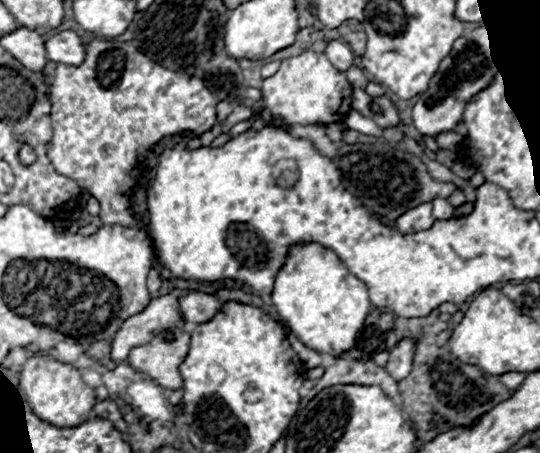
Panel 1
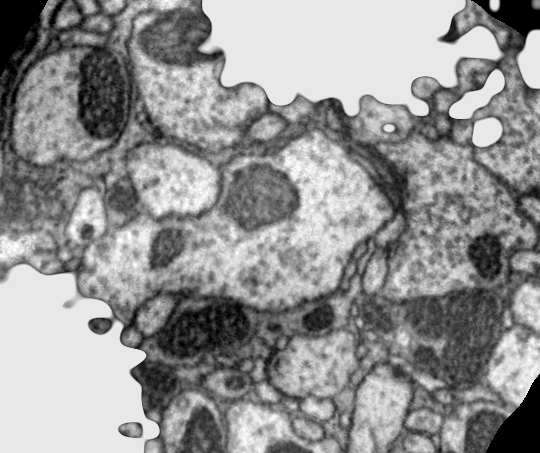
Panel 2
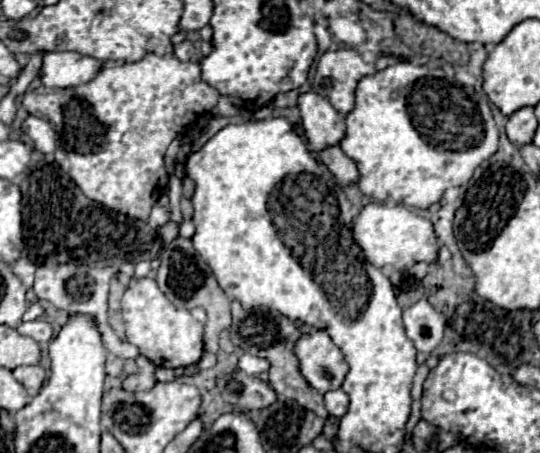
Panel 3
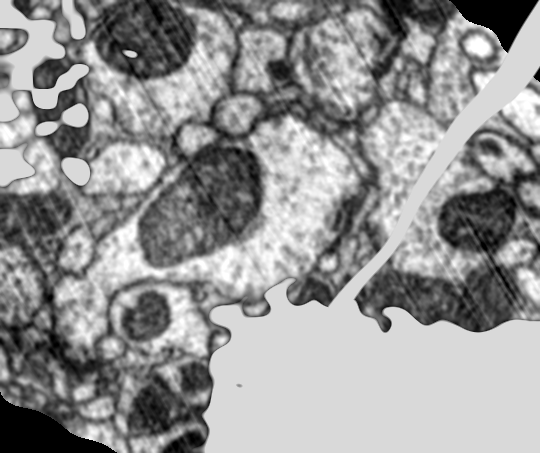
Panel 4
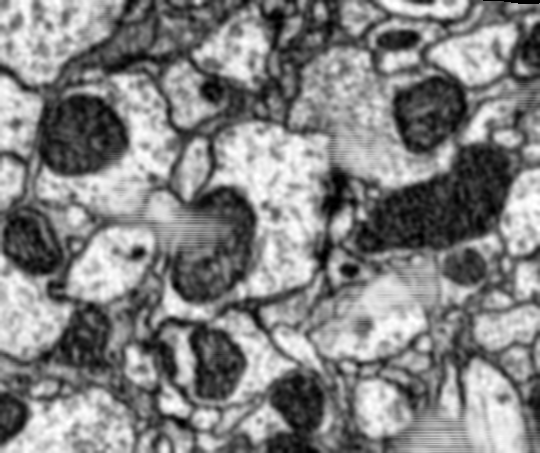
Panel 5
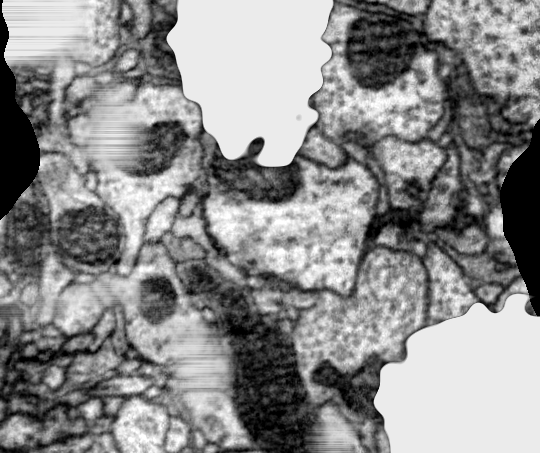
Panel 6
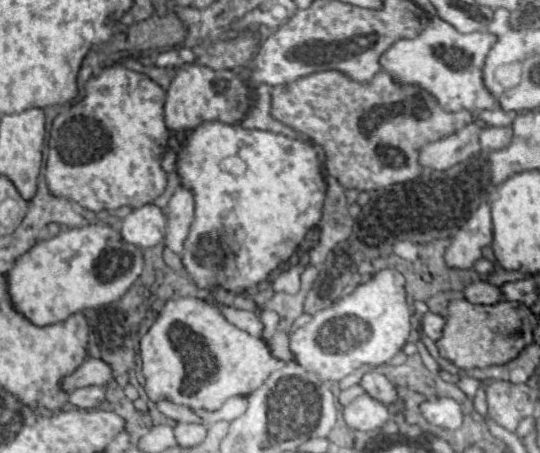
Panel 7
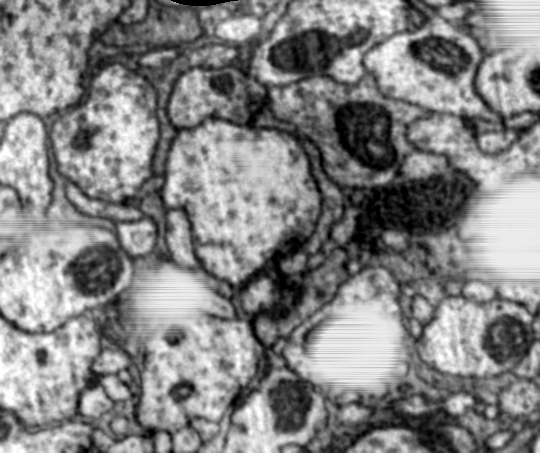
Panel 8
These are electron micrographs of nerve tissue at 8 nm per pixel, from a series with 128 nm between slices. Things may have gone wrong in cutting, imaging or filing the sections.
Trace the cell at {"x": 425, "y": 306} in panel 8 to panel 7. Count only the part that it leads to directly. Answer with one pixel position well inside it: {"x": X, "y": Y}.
{"x": 433, "y": 323}

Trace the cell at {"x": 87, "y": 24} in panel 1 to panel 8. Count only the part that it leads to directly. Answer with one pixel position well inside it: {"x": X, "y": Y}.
{"x": 493, "y": 142}

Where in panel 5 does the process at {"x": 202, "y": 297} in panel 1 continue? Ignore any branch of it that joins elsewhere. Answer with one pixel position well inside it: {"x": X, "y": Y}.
{"x": 164, "y": 208}

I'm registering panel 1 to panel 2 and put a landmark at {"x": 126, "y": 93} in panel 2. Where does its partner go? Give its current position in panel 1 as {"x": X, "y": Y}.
{"x": 312, "y": 418}

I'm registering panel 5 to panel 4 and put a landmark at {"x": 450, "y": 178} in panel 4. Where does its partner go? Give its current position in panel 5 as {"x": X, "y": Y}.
{"x": 390, "y": 90}

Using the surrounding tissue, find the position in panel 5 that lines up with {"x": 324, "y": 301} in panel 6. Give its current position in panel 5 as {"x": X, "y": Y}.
{"x": 338, "y": 164}

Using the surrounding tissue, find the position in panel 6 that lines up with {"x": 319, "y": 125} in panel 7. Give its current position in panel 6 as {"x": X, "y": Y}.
{"x": 365, "y": 287}

